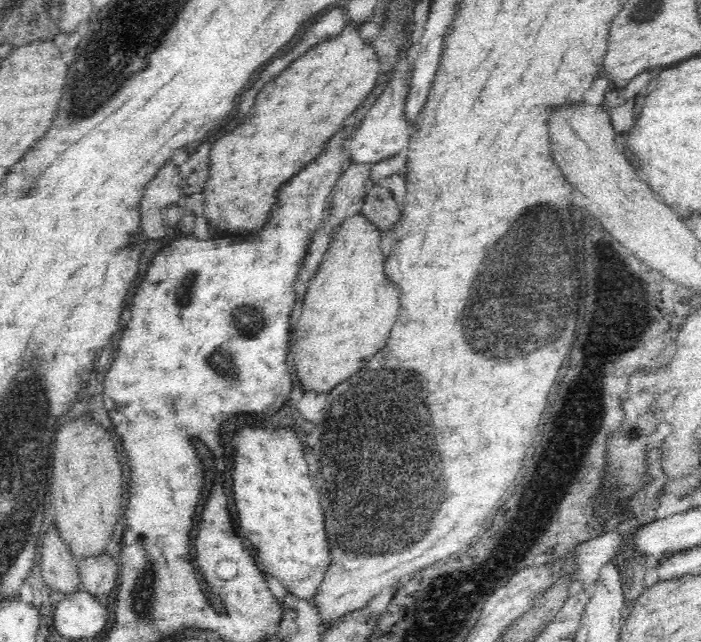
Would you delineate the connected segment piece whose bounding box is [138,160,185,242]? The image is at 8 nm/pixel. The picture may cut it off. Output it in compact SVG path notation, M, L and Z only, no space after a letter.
M168 162L156 174L154 180L148 184L148 190L144 190L140 199L140 236L148 242L162 242L166 238L168 224L166 224L163 212L173 204L182 203L184 194L178 186L180 175L178 167Z

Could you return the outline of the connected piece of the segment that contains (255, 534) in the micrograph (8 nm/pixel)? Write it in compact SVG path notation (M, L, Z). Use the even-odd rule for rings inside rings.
M248 426L234 436L236 464L234 464L234 502L238 512L238 534L248 538L256 552L256 564L264 571L276 576L287 592L300 600L314 601L320 585L332 564L330 546L324 532L324 516L320 510L320 492L314 490L310 480L308 464L304 462L302 442L296 434L279 428L254 428Z

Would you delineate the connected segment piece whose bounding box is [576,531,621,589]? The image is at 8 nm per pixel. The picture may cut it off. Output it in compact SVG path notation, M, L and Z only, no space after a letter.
M615 531L600 533L598 538L592 538L577 546L577 555L579 562L579 571L577 578L583 582L586 588L591 588L598 576L598 570L614 559L619 546L621 545L621 536Z

